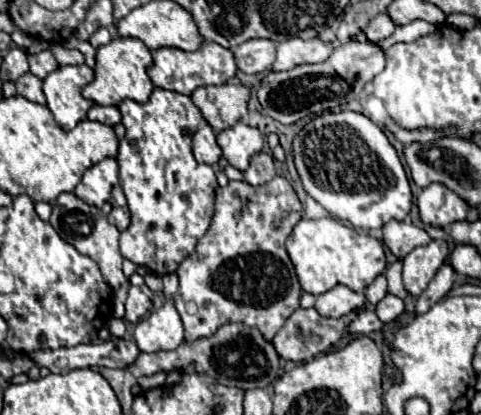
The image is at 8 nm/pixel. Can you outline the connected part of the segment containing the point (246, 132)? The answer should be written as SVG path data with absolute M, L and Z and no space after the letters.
M237 123L229 129L223 129L217 135L217 143L223 149L223 157L239 171L247 171L249 161L263 149L263 135L259 129L245 123Z

